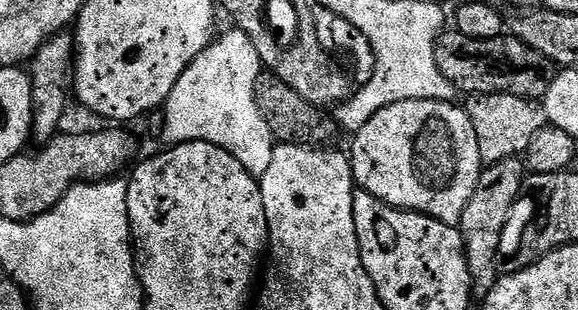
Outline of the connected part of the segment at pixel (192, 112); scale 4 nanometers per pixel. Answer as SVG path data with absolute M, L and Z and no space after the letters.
M228 28L208 49L178 76L178 84L170 92L162 111L165 143L209 142L234 156L259 180L270 168L274 139L256 103L254 87L260 79L262 67L258 48L250 44L250 36L235 28Z

